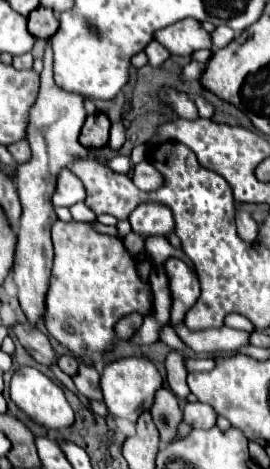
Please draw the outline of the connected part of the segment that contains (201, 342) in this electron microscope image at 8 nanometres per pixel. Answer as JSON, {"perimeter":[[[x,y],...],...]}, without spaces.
{"perimeter":[[[179,324],[179,326],[175,326],[175,332],[197,354],[201,354],[201,352],[235,352],[243,346],[249,346],[249,332],[233,330],[227,326],[189,332],[183,324]]]}

